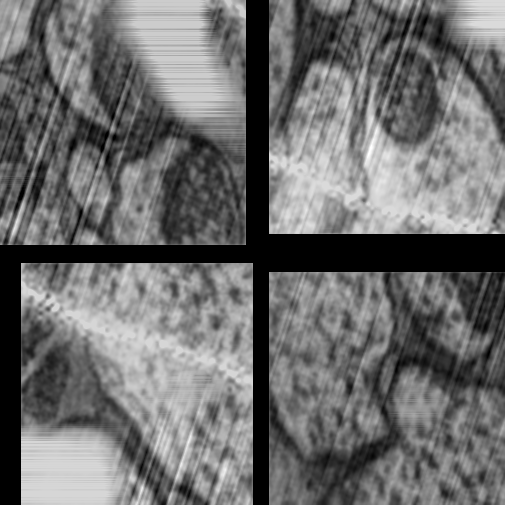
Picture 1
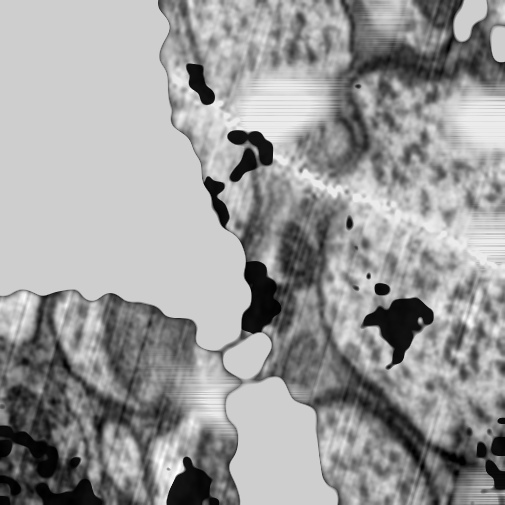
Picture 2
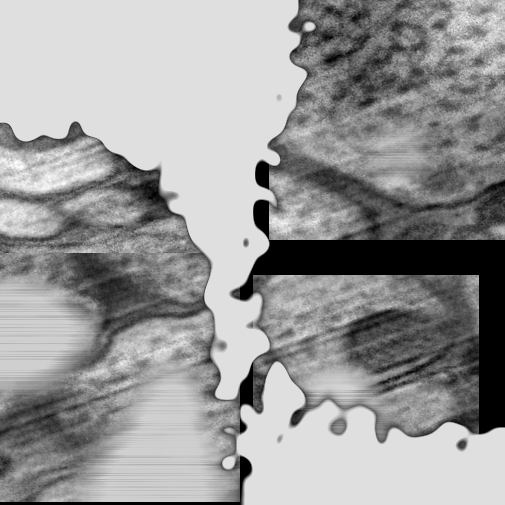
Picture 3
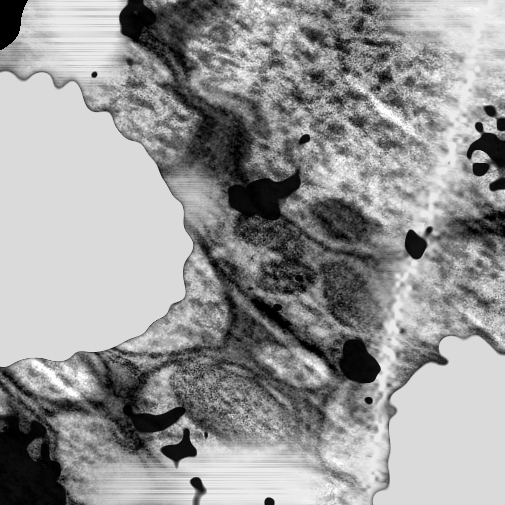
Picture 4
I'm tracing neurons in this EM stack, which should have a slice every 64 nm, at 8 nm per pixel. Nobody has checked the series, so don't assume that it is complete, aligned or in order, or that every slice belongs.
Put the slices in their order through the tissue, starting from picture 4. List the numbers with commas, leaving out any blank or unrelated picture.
4, 3, 2, 1

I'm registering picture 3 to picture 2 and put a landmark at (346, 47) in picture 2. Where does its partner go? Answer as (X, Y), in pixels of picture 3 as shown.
(131, 330)

